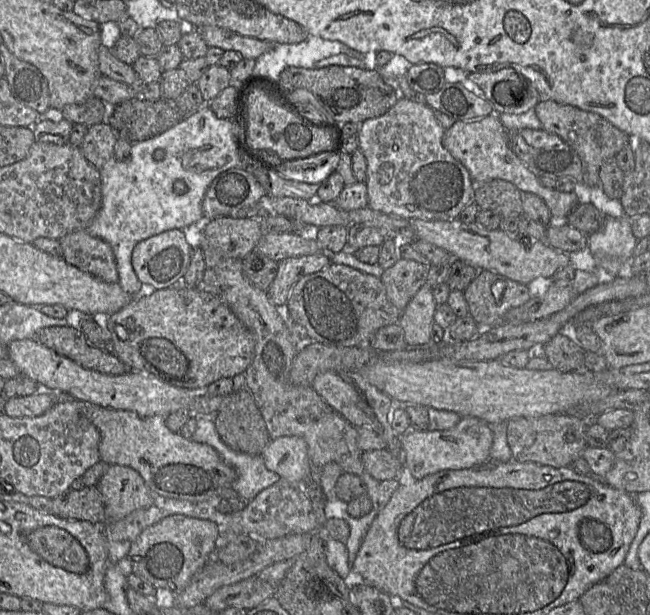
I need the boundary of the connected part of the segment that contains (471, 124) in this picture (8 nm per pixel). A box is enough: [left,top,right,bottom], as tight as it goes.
[442,114,582,217]

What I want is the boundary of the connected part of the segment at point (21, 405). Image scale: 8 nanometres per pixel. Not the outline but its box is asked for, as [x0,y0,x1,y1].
[3,389,57,417]

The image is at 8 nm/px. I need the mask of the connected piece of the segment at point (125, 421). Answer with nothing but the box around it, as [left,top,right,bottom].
[85,404,237,501]

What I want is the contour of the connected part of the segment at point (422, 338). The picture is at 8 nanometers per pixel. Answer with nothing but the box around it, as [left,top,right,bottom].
[398,282,437,344]

